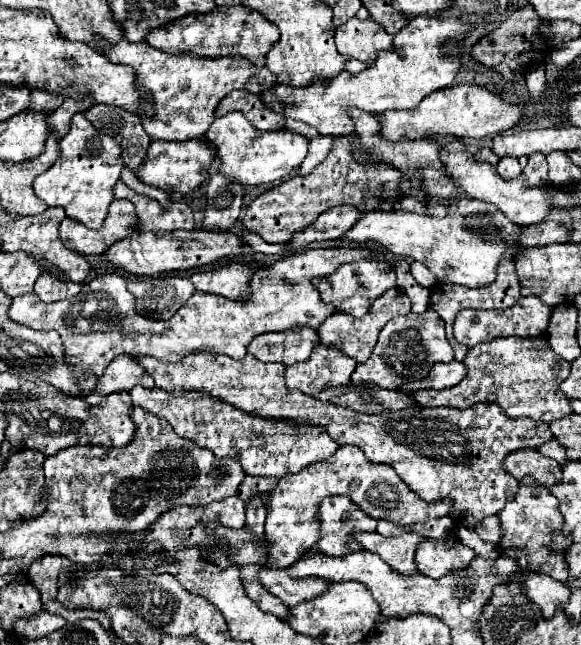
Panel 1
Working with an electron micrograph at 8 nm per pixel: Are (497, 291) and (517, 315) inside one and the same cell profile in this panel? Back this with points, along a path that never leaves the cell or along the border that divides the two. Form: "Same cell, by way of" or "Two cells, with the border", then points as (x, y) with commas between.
Two cells, with the border (463, 310), (510, 309), (513, 305), (515, 305), (515, 303), (517, 303), (517, 301), (519, 301), (519, 299), (522, 296)

